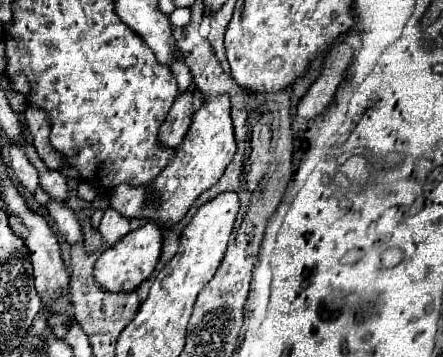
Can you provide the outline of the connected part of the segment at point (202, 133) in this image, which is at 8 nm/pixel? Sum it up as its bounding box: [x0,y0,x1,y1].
[114,95,236,223]

